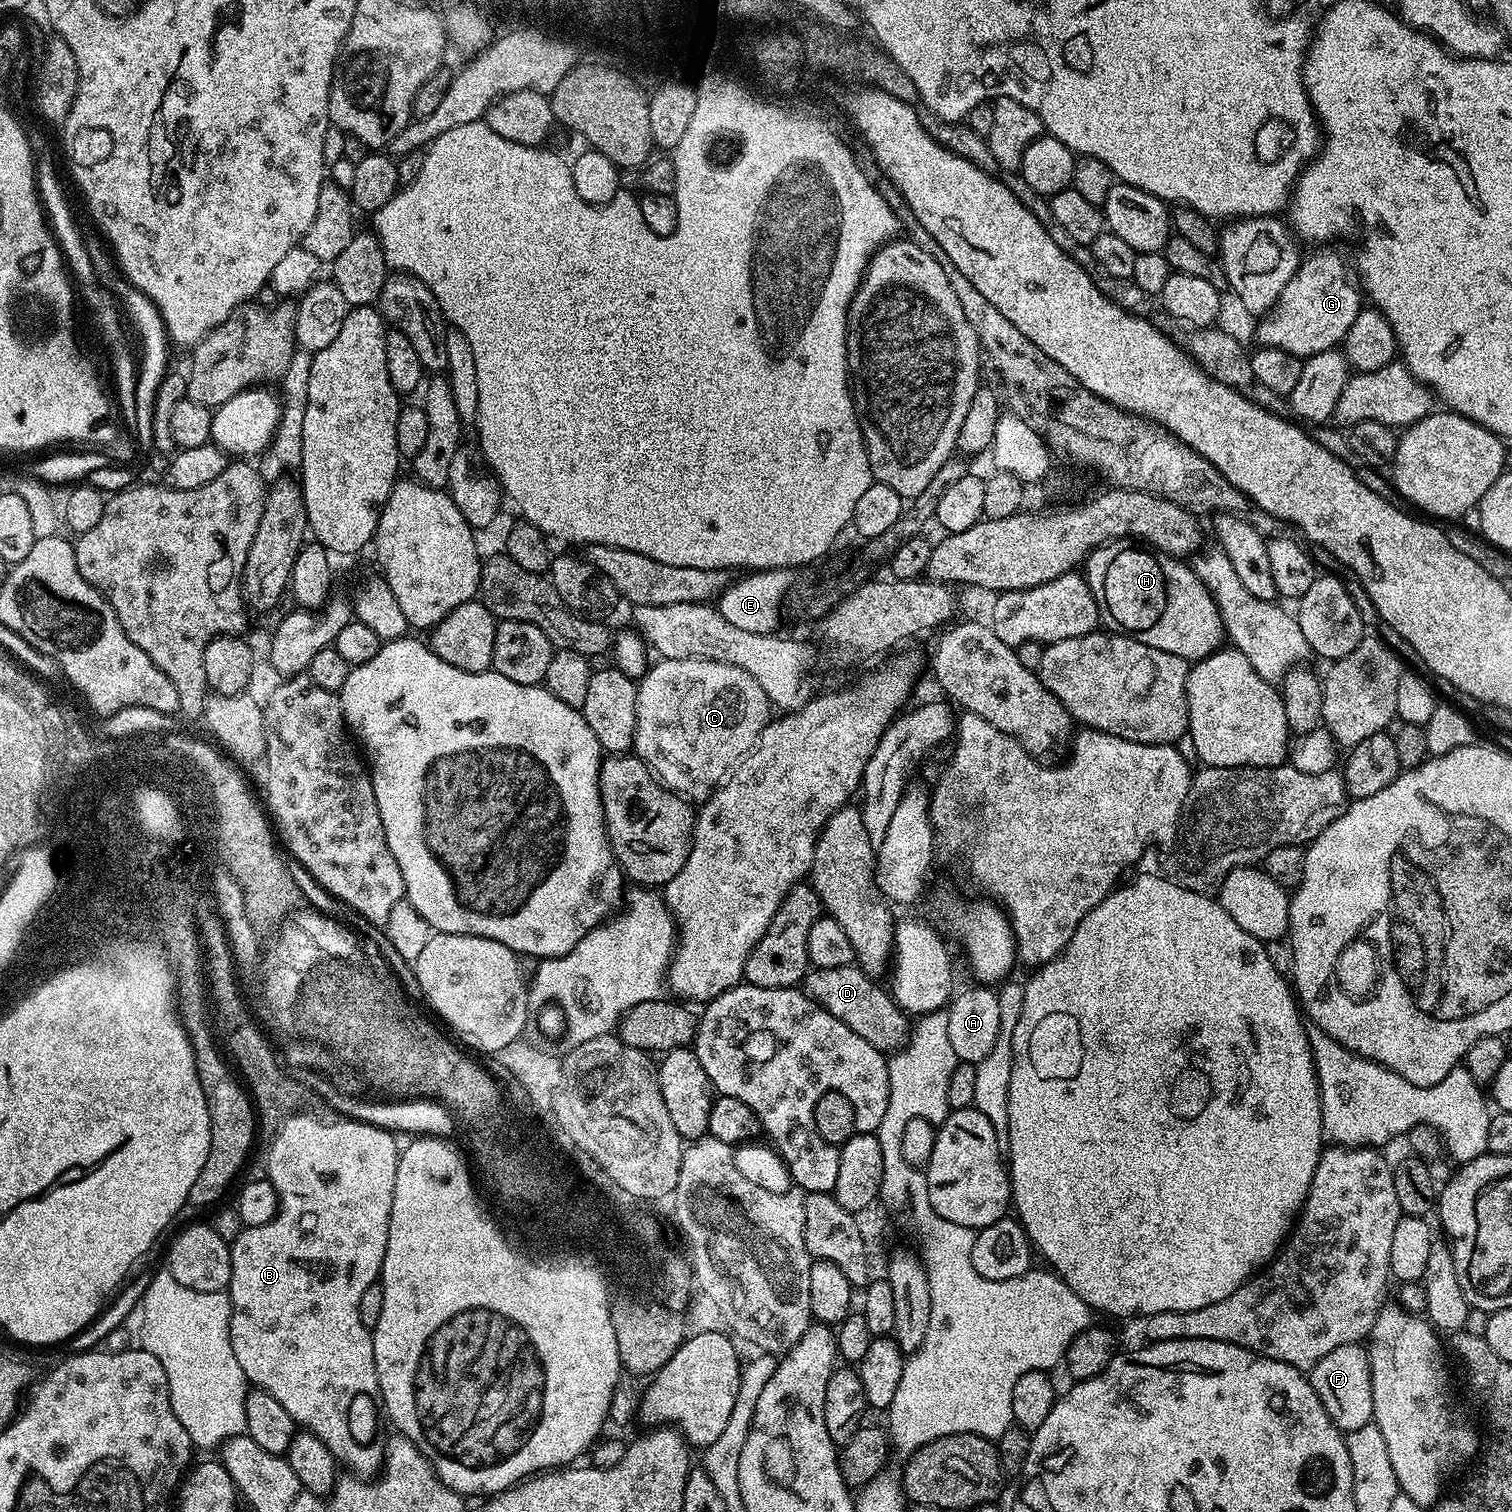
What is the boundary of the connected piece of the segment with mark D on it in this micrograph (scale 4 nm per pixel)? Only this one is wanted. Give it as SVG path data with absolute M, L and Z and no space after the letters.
M855 963L829 969L813 967L804 977L802 988L830 1014L834 1014L838 1022L846 1022L846 1026L850 1026L850 1030L854 1030L858 1038L866 1038L866 1042L870 1042L870 1046L874 1046L879 1052L895 1052L910 1035L909 1014L893 1000L885 985L883 988L880 982L867 976Z

